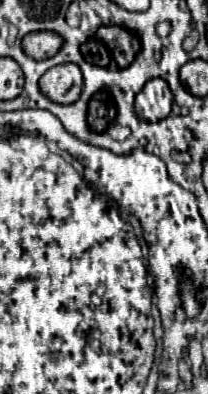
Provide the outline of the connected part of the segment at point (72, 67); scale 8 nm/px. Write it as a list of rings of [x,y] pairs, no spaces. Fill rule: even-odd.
[[[61,63],[51,67],[41,77],[41,91],[55,103],[73,103],[79,99],[83,87],[81,69],[75,63]]]

